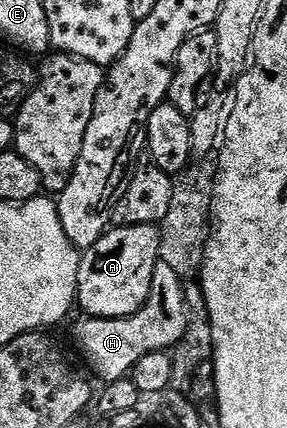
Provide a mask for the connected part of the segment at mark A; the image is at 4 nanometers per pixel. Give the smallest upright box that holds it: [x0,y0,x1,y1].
[77,226,160,318]

